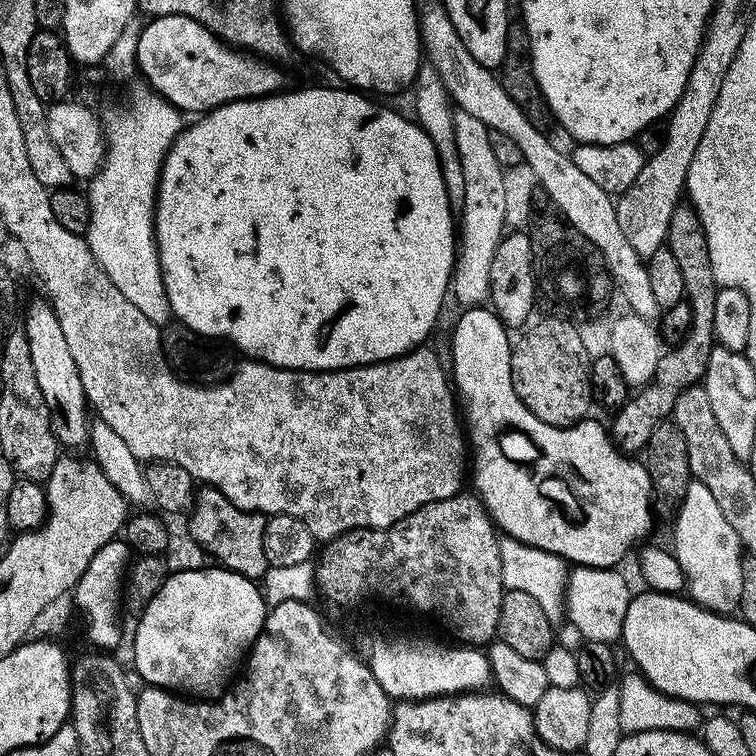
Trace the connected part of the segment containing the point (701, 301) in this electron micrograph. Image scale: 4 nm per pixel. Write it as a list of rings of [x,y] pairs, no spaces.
[[[681,204],[675,208],[667,230],[666,247],[670,249],[674,258],[677,259],[678,267],[681,269],[685,301],[692,311],[692,325],[684,335],[684,339],[679,344],[669,347],[664,355],[660,357],[658,370],[654,374],[654,378],[639,390],[633,391],[615,415],[612,416],[614,418],[612,424],[610,423],[610,435],[616,447],[625,454],[643,453],[651,434],[654,433],[655,427],[671,417],[674,402],[678,402],[678,394],[682,394],[682,390],[699,385],[703,381],[707,363],[710,359],[710,352],[716,339],[714,334],[714,302],[717,300],[719,287],[714,278],[713,266],[710,264],[709,244],[708,239],[705,238],[703,224],[700,221],[700,216],[697,215],[691,205]]]

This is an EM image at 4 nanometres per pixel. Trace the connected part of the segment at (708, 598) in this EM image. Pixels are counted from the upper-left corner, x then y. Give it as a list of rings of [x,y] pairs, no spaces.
[[[692,482],[685,500],[674,517],[676,548],[674,555],[687,580],[686,592],[697,604],[712,612],[732,614],[739,609],[742,593],[742,545],[734,526],[726,522],[722,509],[706,486]]]

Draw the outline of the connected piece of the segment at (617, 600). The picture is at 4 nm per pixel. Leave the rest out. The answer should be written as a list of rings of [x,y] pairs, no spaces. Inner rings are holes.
[[[573,567],[565,585],[565,611],[567,619],[576,626],[585,641],[614,644],[620,640],[622,626],[626,624],[626,610],[634,594],[627,580],[613,568]]]

